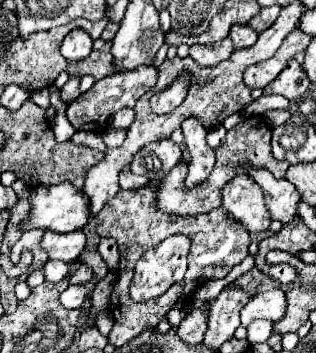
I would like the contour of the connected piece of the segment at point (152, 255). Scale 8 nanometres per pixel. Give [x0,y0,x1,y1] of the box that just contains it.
[129,235,190,300]

